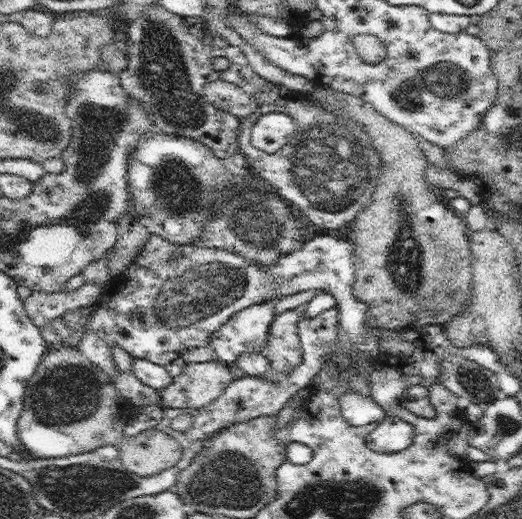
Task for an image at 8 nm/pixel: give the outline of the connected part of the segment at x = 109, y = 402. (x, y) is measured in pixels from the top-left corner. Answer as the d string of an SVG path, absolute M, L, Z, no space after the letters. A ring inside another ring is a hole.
M68 343L48 345L35 374L27 381L23 410L17 421L17 434L31 457L62 457L89 453L103 445L122 445L123 429L133 417L131 401L124 397L110 376L90 361L77 346Z

